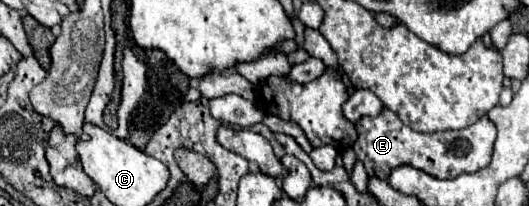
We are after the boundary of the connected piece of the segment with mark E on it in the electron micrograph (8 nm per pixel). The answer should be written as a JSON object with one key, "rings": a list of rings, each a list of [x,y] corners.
{"rings":[[[383,110],[379,116],[363,116],[359,122],[355,122],[357,128],[357,142],[353,144],[357,158],[365,164],[365,170],[369,176],[387,180],[389,172],[397,166],[409,164],[417,170],[423,170],[435,178],[455,178],[461,172],[477,172],[485,168],[491,162],[493,154],[493,142],[497,136],[495,124],[483,116],[479,122],[455,130],[455,132],[433,132],[433,134],[421,134],[405,126],[397,114],[391,110]]]}

